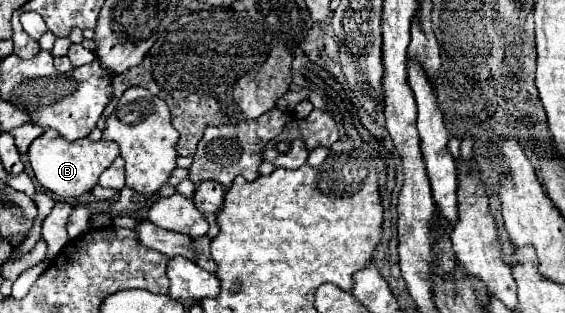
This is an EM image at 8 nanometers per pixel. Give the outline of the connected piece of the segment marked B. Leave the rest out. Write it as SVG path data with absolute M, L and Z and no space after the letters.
M46 129L46 133L34 139L34 143L28 149L28 161L40 187L64 199L74 199L74 197L82 197L84 193L90 193L100 173L106 171L118 155L120 149L118 143L114 141L104 141L104 139L92 141L88 137L78 141L68 141L62 139L62 135L58 135L58 131L54 129Z

